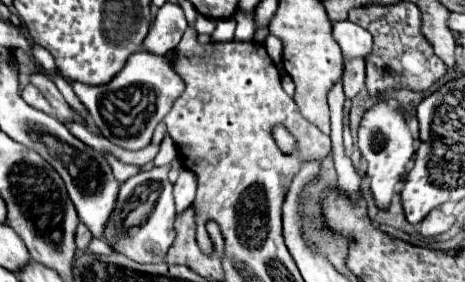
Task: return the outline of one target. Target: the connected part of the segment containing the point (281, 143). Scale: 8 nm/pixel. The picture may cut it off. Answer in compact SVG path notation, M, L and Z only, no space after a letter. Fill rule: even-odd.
M275 125L273 127L273 139L275 139L275 143L277 143L277 147L279 147L281 153L285 153L285 155L295 153L297 141L295 141L295 137L283 125Z

